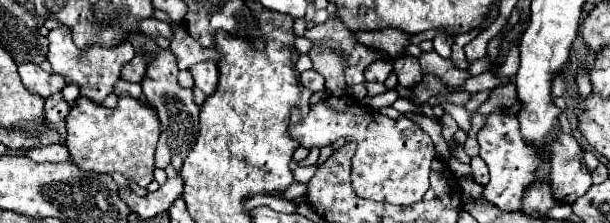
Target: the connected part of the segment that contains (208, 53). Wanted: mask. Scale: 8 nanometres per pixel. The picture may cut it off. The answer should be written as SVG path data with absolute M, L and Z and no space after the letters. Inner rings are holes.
M170 23L172 25L172 39L170 39L170 51L174 53L178 67L180 69L190 69L192 65L200 63L200 61L218 61L220 55L214 49L208 47L200 47L200 43L196 43L196 39L192 39L182 25Z

